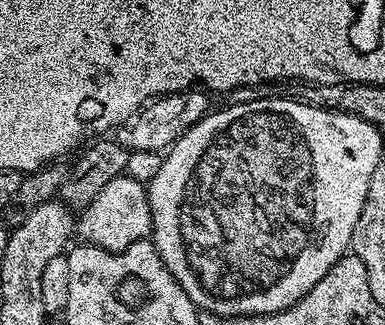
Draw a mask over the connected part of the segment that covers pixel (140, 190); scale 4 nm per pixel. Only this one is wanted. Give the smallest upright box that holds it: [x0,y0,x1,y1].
[74,174,152,252]

